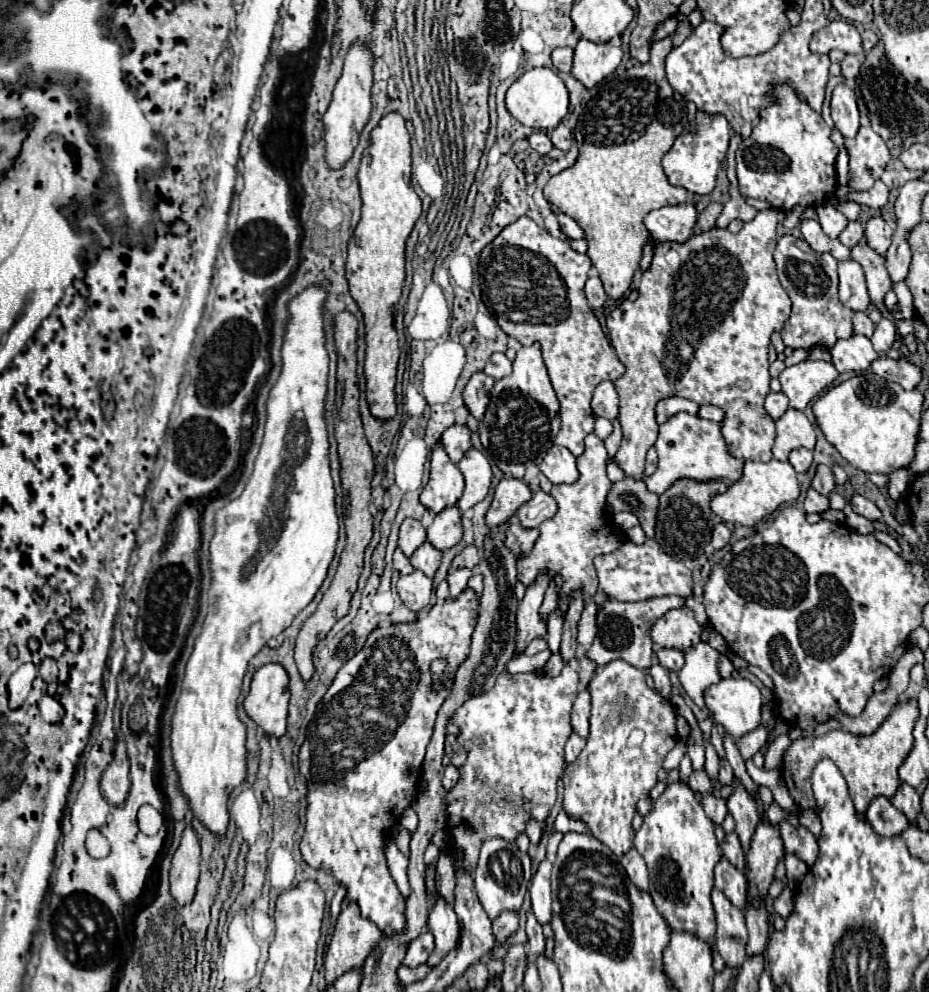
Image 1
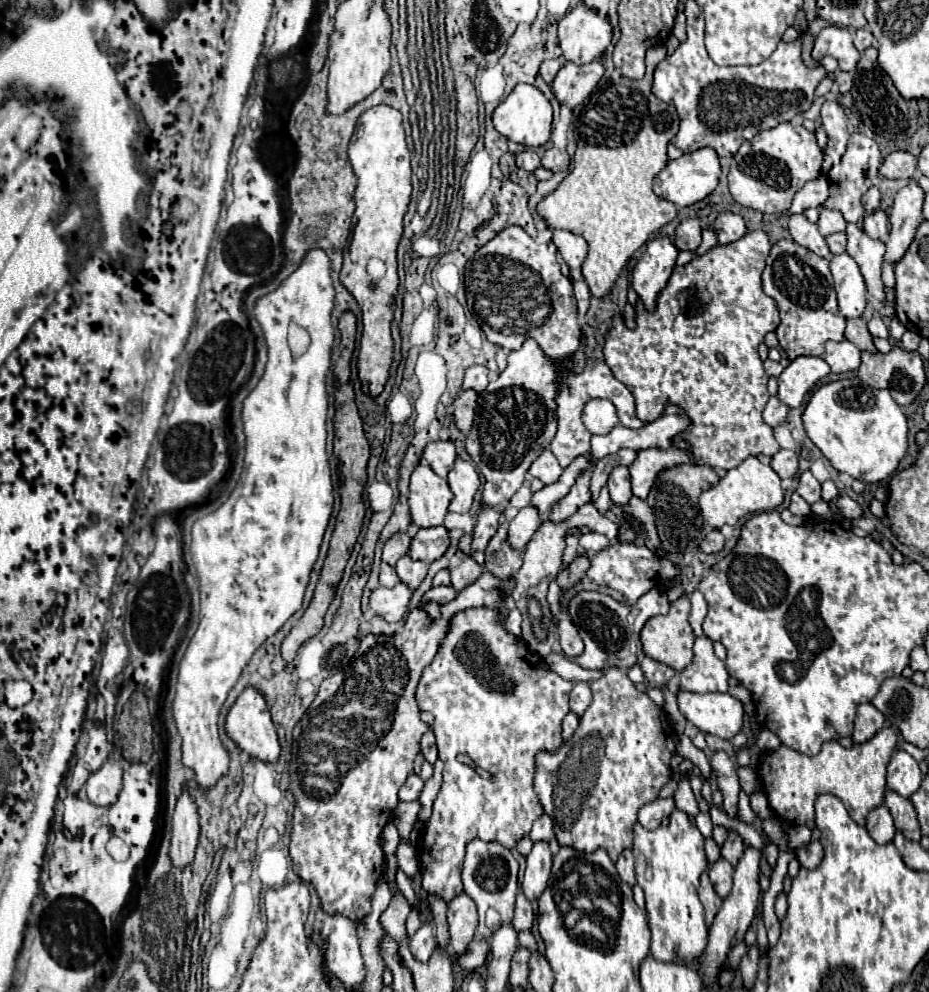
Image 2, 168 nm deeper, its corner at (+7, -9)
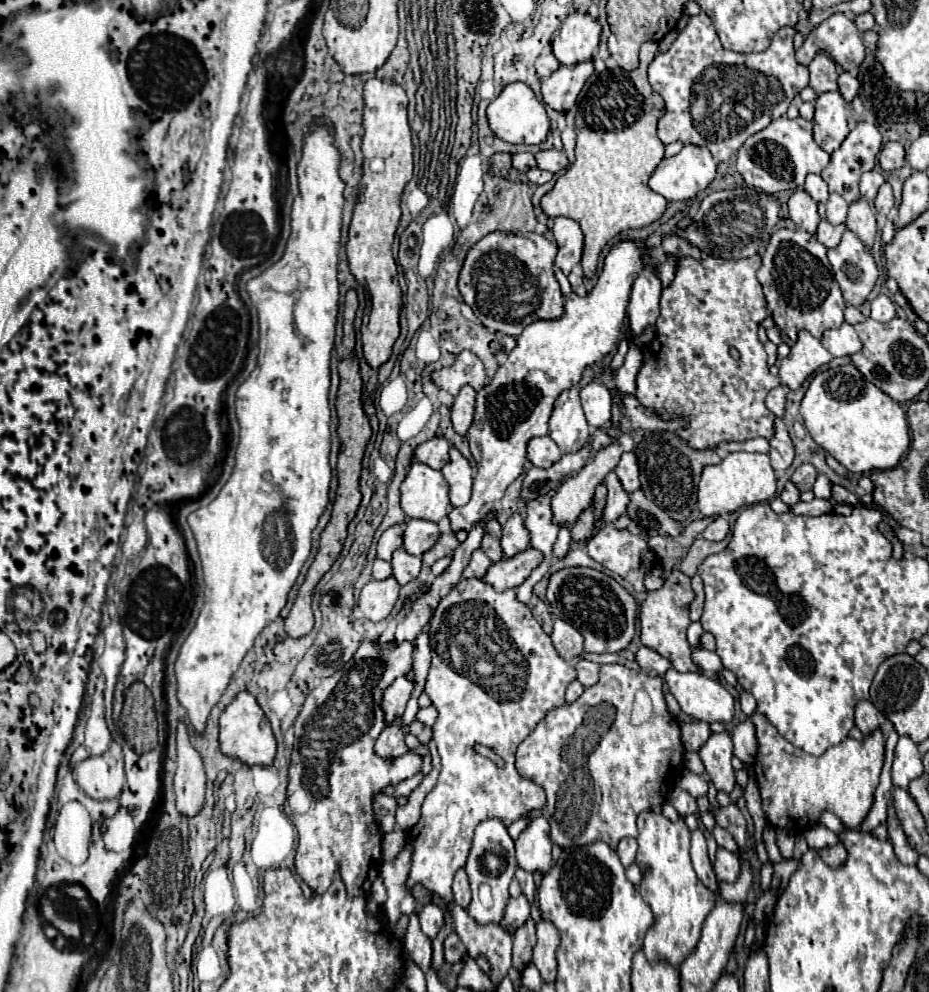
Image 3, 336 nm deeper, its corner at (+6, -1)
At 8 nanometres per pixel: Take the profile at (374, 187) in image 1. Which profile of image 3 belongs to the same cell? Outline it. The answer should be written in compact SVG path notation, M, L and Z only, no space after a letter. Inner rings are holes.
M376 77L368 79L364 85L364 175L360 181L360 197L352 215L346 255L350 273L360 285L366 285L370 293L370 303L364 311L362 323L362 347L364 357L372 369L378 369L390 359L392 347L400 335L398 317L402 307L402 293L396 279L396 263L392 257L392 241L400 223L400 195L406 183L412 179L412 139L406 117L408 97L400 85L380 81ZM374 157L382 157L386 169L382 173L372 173L368 163Z

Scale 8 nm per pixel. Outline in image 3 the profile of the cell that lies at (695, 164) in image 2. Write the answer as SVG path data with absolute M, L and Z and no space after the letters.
M686 145L678 155L664 159L654 175L648 181L648 187L668 201L686 201L696 197L700 191L704 191L716 177L716 161L712 159L712 153L706 147L696 147L696 145Z

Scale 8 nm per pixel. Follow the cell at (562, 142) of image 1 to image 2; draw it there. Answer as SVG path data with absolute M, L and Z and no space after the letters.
M551 147L541 153L541 167L557 173L569 169L569 155L557 147Z

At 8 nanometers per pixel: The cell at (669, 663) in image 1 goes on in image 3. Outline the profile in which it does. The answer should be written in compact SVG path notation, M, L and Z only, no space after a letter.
M644 645L636 653L636 663L640 665L642 673L646 673L650 677L664 677L664 673L672 667L672 663L668 659L664 659L662 655L658 655L656 651L652 651Z

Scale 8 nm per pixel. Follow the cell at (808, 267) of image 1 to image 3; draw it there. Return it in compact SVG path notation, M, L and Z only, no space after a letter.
M778 229L772 233L770 243L762 255L758 281L764 287L764 295L768 307L772 309L772 319L778 331L792 343L800 331L810 331L816 339L820 339L826 329L836 329L844 323L846 303L832 275L826 247L806 231Z

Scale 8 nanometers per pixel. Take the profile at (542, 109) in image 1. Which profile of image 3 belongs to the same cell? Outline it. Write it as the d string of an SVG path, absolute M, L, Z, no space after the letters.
M510 83L490 105L488 105L488 123L496 137L508 143L542 143L550 131L550 119L544 103L534 95L534 91L526 83Z

